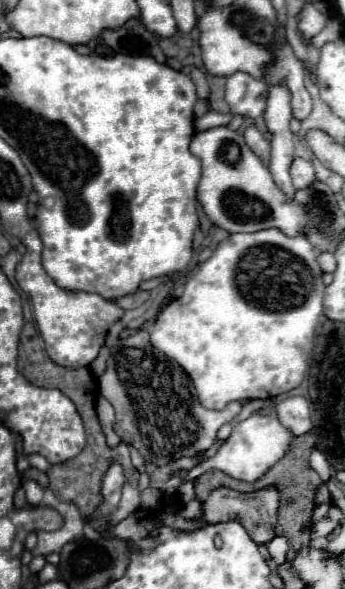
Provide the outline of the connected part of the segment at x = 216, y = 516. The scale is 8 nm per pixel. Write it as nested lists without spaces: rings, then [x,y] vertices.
[[[220,487],[220,489],[212,491],[208,495],[208,499],[202,503],[202,515],[196,521],[204,521],[204,523],[210,523],[210,525],[222,523],[222,521],[238,521],[256,545],[268,545],[276,537],[274,527],[276,527],[278,497],[280,497],[280,493],[274,487],[260,489],[260,491],[254,491],[254,493],[238,493],[238,491]]]

